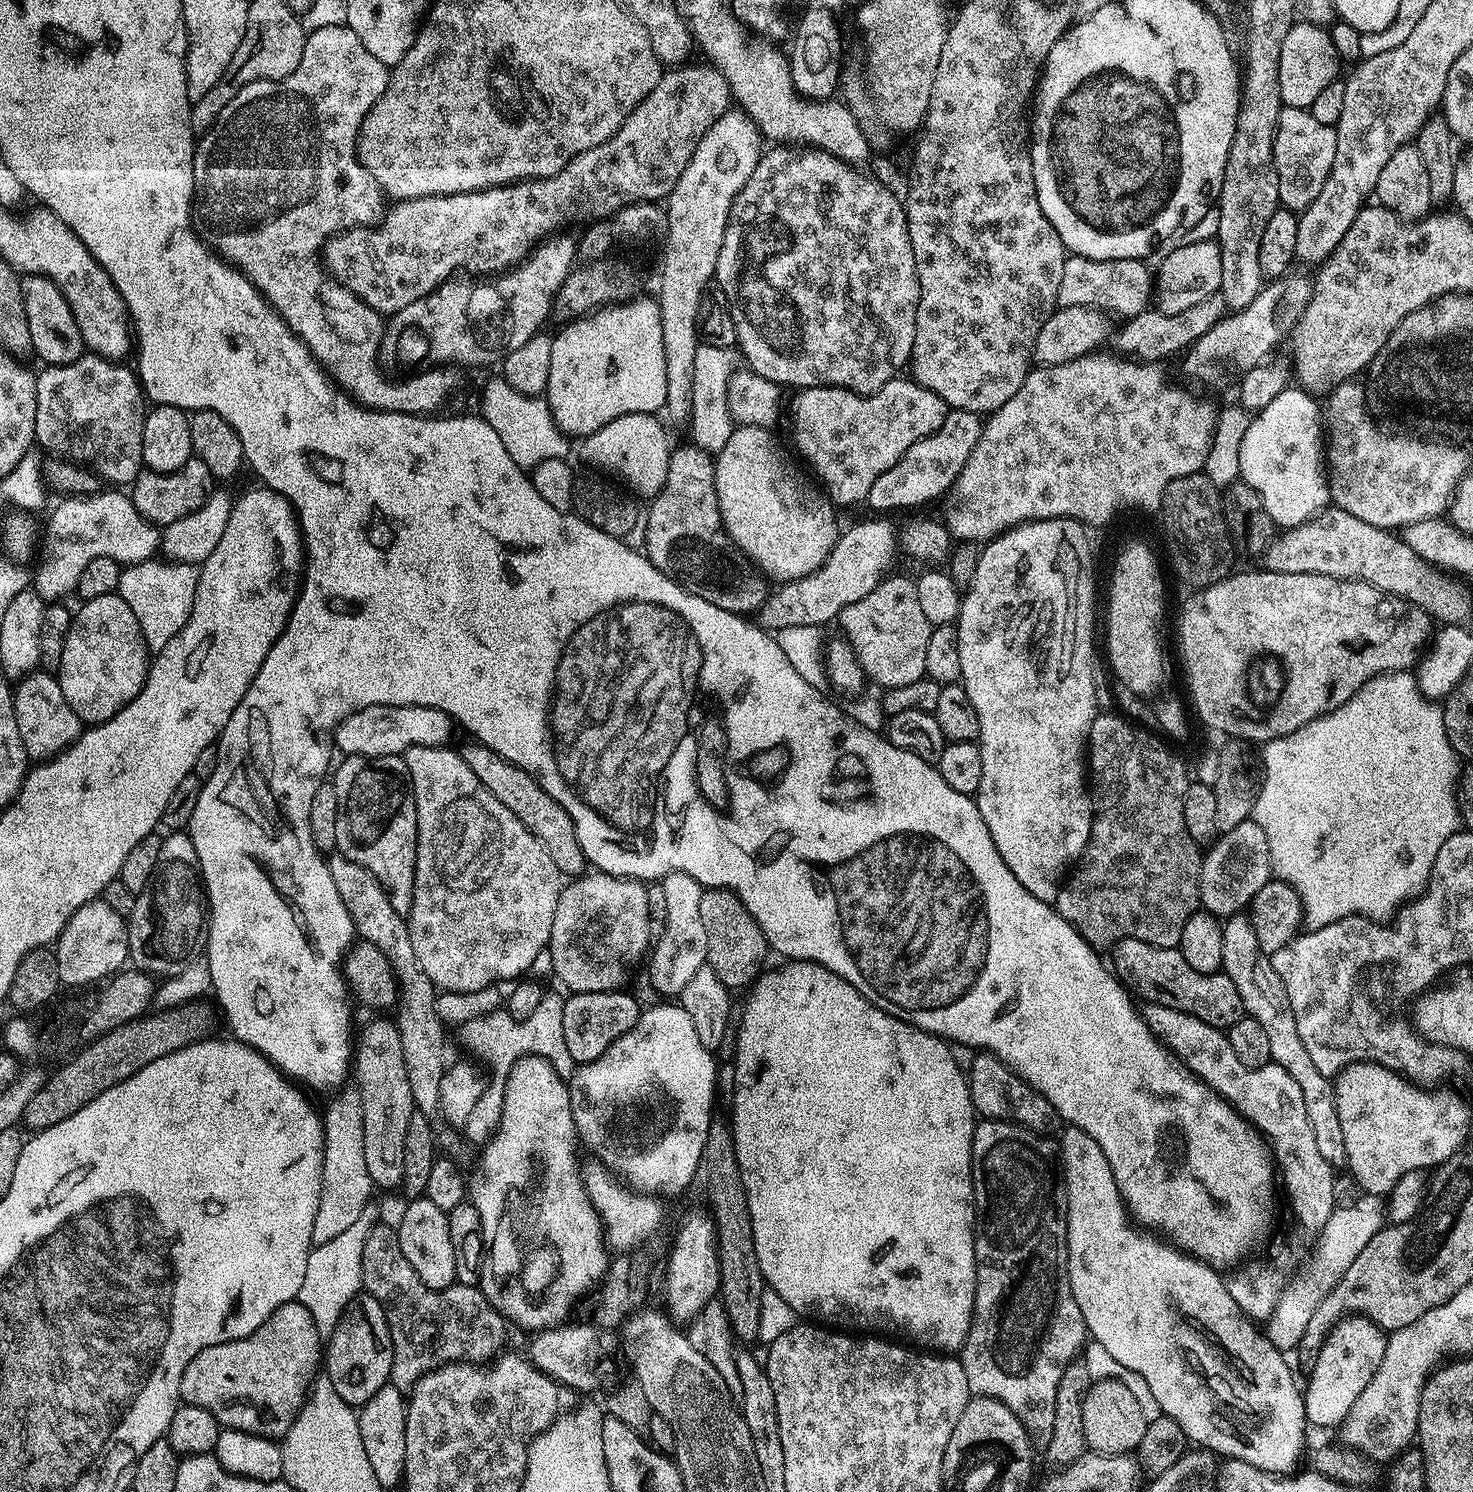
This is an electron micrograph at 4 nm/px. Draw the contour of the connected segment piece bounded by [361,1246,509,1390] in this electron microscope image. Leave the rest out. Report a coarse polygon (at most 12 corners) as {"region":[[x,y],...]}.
{"region":[[395,1246],[362,1252],[361,1282],[392,1339],[390,1382],[477,1366],[509,1325],[479,1287],[428,1288]]}

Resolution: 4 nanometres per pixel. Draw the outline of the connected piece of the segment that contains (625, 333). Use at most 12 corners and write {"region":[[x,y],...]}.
{"region":[[660,305],[552,336],[546,399],[565,436],[664,408]]}

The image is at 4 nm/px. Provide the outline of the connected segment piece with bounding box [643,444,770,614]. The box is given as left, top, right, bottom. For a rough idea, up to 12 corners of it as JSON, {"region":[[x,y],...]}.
{"region":[[673,447],[646,512],[655,568],[752,614],[769,581],[724,529],[716,466]]}

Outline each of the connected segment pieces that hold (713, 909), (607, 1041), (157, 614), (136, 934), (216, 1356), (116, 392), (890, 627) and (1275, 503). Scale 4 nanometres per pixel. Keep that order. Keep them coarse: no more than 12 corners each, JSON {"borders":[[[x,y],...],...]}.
{"borders":[[[729,888],[702,894],[706,964],[747,989],[768,940]],[[631,991],[574,992],[562,1035],[585,1064],[638,1022]],[[127,565],[116,592],[149,653],[186,626],[200,569]],[[160,841],[127,917],[135,967],[168,974],[206,932],[198,850]],[[278,1306],[254,1334],[206,1346],[183,1403],[279,1441],[308,1399],[321,1332]],[[120,362],[39,369],[35,443],[112,486],[144,468],[146,397]],[[911,575],[838,617],[865,677],[925,679],[926,622]],[[1289,386],[1255,413],[1239,479],[1274,525],[1329,507],[1322,408]]]}

